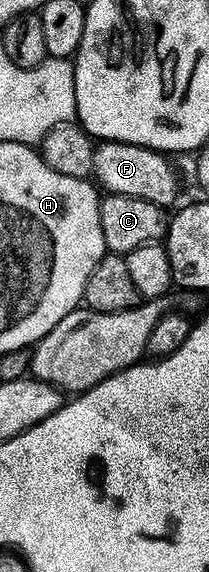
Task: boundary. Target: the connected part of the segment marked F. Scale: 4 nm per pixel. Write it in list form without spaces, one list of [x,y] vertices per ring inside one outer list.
[[[105,140],[96,143],[94,147],[91,176],[104,193],[113,196],[125,194],[129,198],[145,198],[145,202],[158,204],[164,210],[170,209],[170,204],[178,198],[179,176],[164,153],[157,152],[154,148],[116,140]]]

